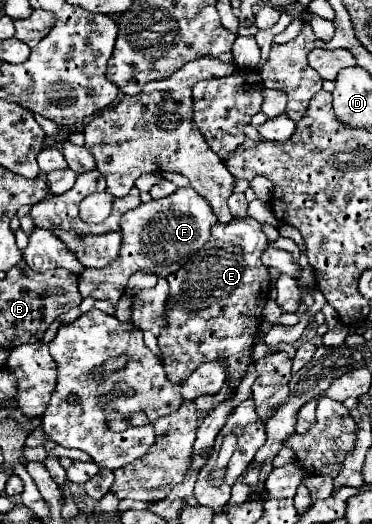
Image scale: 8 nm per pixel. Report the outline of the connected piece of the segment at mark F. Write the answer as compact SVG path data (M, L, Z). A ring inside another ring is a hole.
M190 186L178 188L174 194L162 198L162 200L150 200L148 204L140 204L138 208L126 212L120 222L122 230L122 250L120 260L110 264L108 268L86 268L78 278L80 294L112 300L118 302L122 296L128 278L136 272L154 272L162 278L174 274L178 268L182 268L208 240L210 240L210 228L216 224L216 216L210 208L210 204Z

